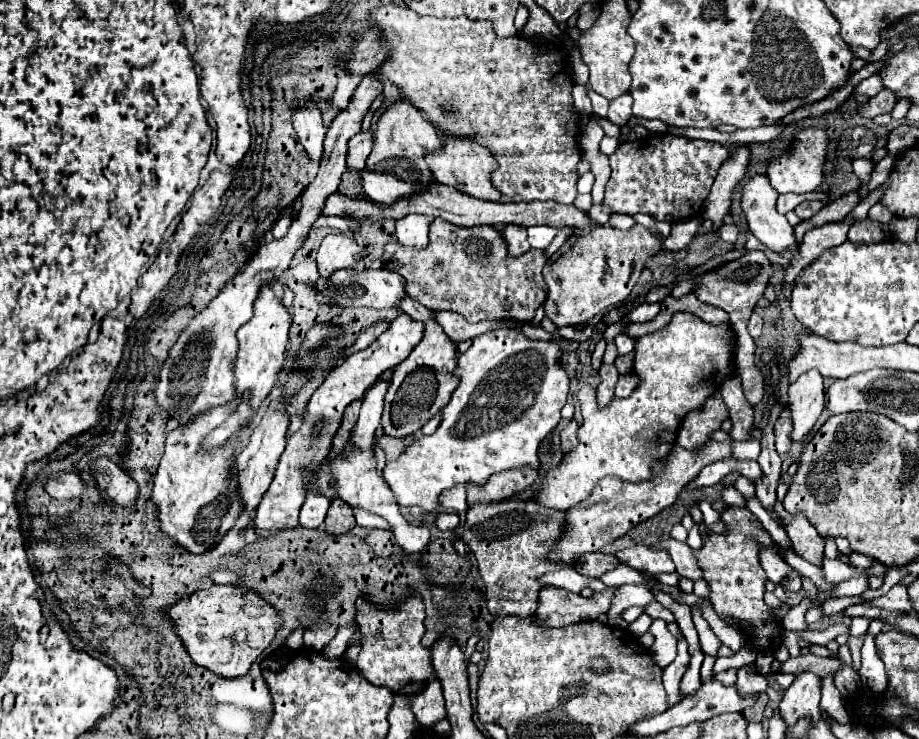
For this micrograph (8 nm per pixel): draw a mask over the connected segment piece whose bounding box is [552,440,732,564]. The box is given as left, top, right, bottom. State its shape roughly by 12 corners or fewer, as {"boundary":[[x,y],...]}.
{"boundary":[[726,442],[674,446],[664,474],[616,476],[568,510],[552,560],[574,564],[672,506]]}

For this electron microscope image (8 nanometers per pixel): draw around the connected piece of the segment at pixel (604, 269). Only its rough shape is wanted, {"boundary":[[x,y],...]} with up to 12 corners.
{"boundary":[[570,236],[542,270],[544,316],[588,324],[626,300],[664,236]]}

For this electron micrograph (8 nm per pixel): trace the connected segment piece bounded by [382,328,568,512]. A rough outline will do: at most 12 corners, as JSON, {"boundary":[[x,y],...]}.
{"boundary":[[498,328],[460,354],[432,436],[388,462],[402,506],[532,464],[562,350]]}

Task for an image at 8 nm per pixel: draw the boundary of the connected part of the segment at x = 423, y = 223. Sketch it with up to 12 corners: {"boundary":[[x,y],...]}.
{"boundary":[[430,218],[396,220],[396,238],[408,248],[428,246]]}

